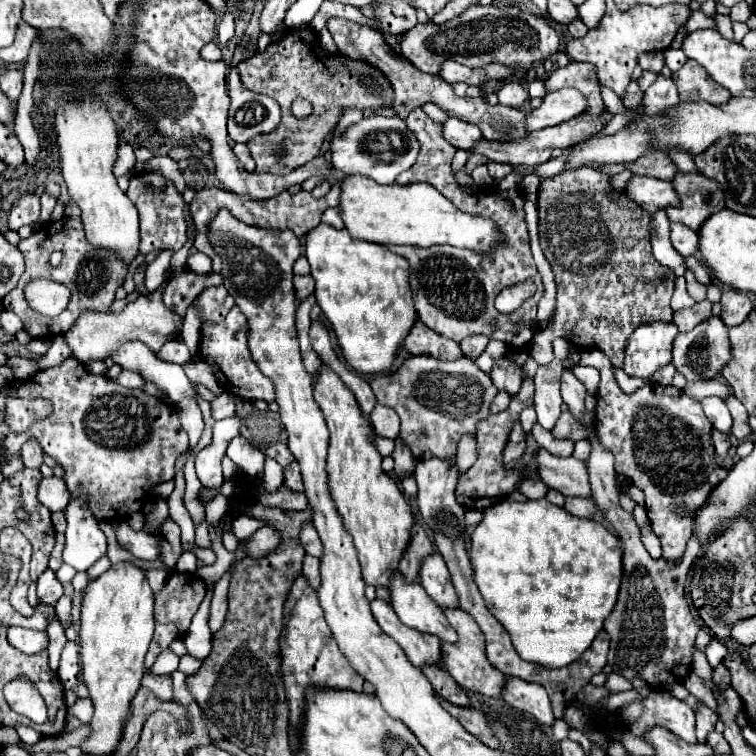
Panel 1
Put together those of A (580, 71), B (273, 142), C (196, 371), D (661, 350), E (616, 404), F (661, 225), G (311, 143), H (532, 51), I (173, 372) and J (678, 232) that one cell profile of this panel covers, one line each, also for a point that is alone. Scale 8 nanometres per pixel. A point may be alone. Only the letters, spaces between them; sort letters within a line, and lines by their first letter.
A
B G
C
D
E
F
H
I
J

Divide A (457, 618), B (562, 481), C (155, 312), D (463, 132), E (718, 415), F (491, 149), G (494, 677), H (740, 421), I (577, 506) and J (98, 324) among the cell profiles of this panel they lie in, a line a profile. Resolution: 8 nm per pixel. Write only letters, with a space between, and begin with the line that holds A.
A G
B
C J
D
E
F
H
I

